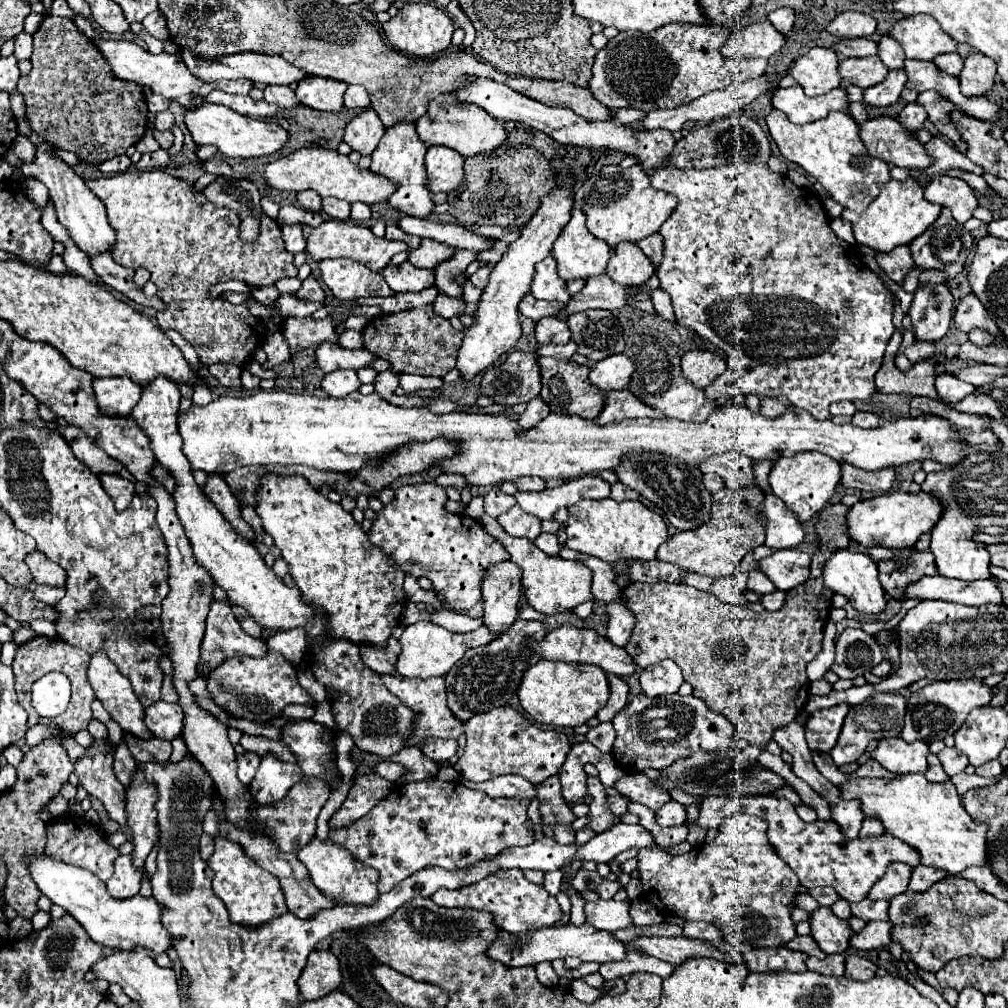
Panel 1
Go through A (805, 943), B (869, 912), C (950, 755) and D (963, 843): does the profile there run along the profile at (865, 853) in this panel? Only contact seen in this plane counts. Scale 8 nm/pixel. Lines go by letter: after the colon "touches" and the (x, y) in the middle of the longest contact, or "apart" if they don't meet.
A: apart
B: touches (857, 901)
C: apart
D: touches (905, 843)

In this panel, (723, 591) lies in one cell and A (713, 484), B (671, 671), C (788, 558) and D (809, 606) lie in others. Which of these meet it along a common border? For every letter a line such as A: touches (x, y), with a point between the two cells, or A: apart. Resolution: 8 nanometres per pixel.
A: apart
B: apart
C: apart
D: touches (726, 601)

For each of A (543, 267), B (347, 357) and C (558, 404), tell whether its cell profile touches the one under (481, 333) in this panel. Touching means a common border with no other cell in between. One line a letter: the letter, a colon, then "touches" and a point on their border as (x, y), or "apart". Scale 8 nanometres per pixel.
A: touches (534, 272)
B: apart
C: apart

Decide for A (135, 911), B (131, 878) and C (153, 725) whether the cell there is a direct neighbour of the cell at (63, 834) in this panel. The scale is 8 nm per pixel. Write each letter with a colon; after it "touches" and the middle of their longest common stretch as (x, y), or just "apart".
A: touches (76, 865)
B: touches (114, 867)
C: apart

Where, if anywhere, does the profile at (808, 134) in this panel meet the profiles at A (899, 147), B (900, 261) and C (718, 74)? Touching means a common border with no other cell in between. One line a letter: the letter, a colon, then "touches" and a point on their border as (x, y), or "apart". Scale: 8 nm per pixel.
A: touches (867, 148)
B: apart
C: apart

